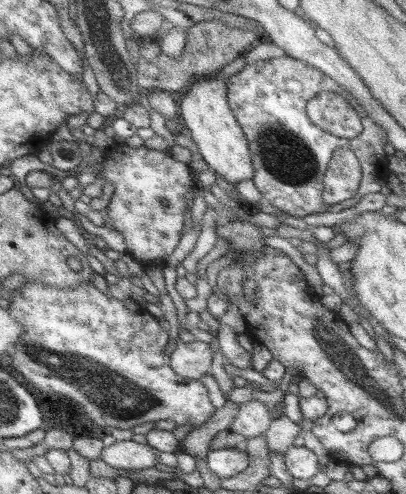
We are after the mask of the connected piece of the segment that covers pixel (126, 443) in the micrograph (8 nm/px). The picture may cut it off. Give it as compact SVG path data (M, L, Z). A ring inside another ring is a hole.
M132 439L116 441L104 447L100 460L104 460L112 468L122 470L144 470L155 467L158 462L154 448L147 444L136 443Z

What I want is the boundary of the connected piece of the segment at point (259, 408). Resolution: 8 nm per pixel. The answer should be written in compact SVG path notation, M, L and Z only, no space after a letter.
M249 400L239 406L229 430L250 439L264 435L272 422L271 412L264 403Z

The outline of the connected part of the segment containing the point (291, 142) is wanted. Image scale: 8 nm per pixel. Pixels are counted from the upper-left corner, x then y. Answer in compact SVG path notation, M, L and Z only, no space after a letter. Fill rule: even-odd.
M285 55L266 61L258 60L253 64L246 64L239 72L225 77L225 83L227 84L229 107L242 127L250 148L252 165L254 166L253 182L256 190L260 192L262 201L268 202L294 218L302 219L307 215L326 213L330 210L334 213L340 213L355 206L364 194L381 192L382 187L390 180L389 160L386 152L384 152L384 147L388 140L386 133L366 114L366 111L349 92L342 90L332 78L322 74L317 68ZM322 92L338 94L356 108L363 124L363 131L358 137L354 139L337 138L335 135L329 134L319 126L316 126L308 118L306 114L308 101ZM338 148L348 148L356 156L361 165L361 184L352 199L336 204L329 210L324 205L324 201L322 201L323 180L332 154Z

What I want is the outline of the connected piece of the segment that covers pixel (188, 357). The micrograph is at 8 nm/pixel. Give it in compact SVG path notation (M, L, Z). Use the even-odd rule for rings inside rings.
M177 340L168 355L169 365L176 374L193 381L199 380L209 373L214 353L208 343Z

